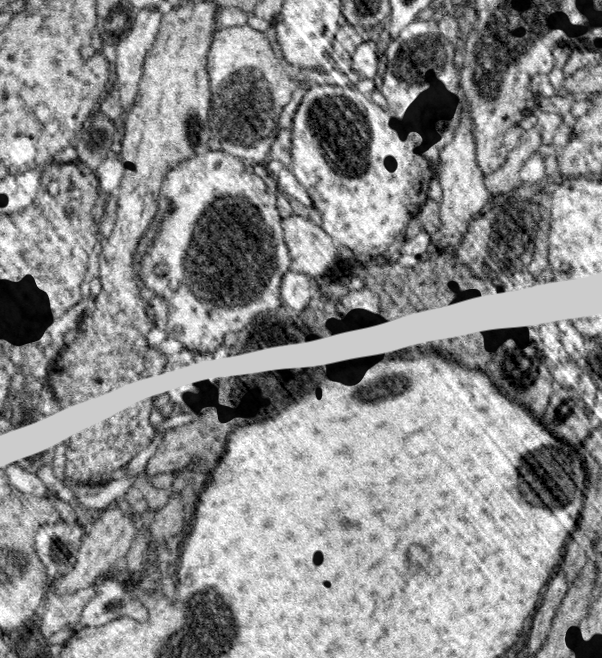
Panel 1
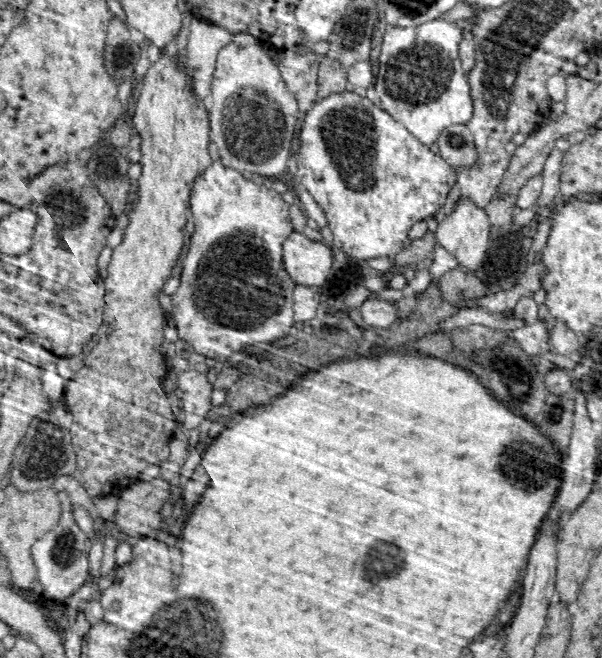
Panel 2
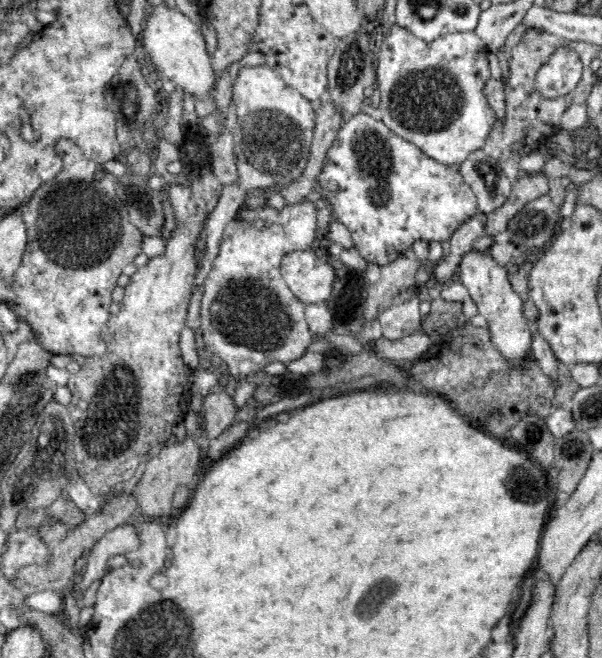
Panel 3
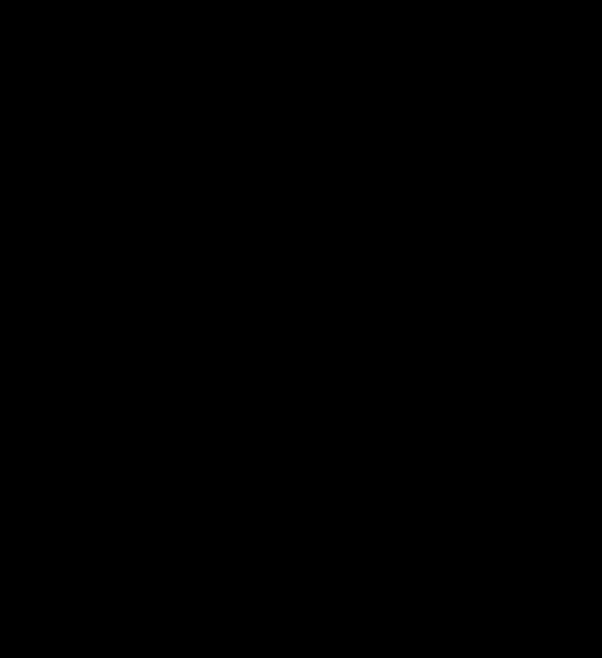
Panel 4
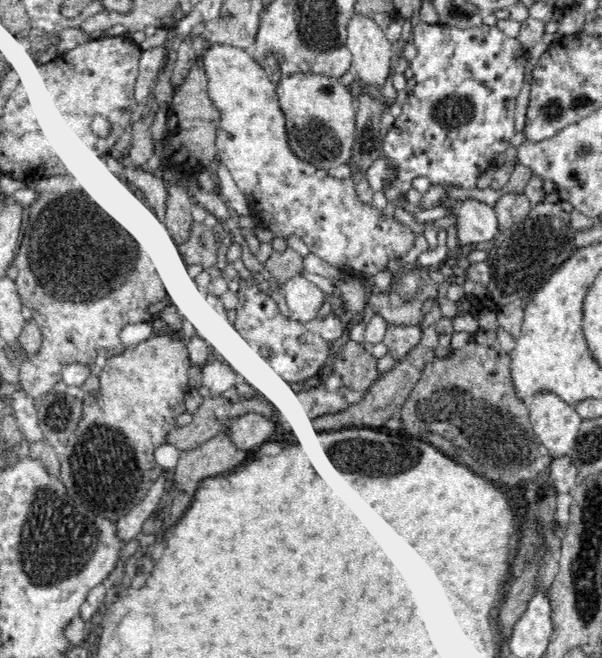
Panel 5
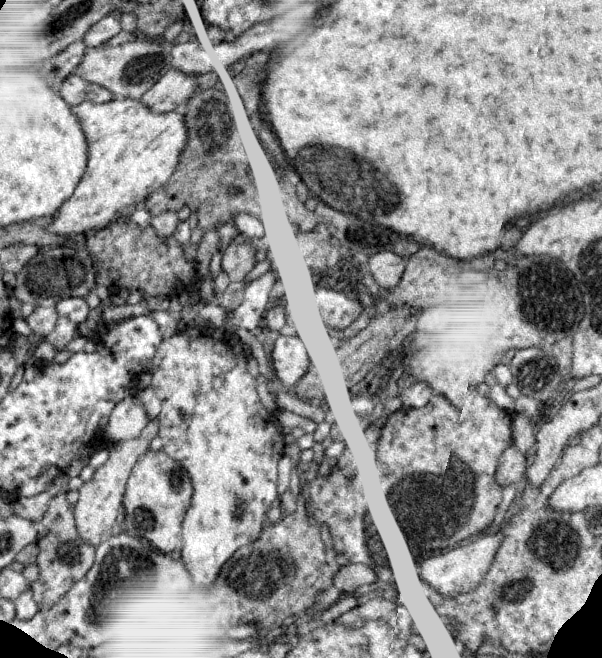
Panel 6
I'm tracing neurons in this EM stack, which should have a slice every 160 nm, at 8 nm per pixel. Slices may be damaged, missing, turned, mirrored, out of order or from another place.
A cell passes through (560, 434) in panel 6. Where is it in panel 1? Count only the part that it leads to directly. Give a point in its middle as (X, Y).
(15, 193)

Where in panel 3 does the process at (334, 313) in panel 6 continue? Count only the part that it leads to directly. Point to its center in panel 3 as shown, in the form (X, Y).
(250, 318)

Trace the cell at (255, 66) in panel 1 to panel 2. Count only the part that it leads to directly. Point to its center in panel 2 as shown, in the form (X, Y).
(253, 113)

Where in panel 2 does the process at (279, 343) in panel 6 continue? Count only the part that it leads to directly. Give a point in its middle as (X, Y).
(309, 262)

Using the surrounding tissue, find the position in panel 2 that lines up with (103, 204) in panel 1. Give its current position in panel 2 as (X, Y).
(101, 207)

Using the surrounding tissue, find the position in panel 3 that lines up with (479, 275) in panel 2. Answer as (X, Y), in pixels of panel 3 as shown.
(485, 285)

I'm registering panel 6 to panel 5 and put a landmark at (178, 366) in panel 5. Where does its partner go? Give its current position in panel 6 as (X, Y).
(416, 377)

